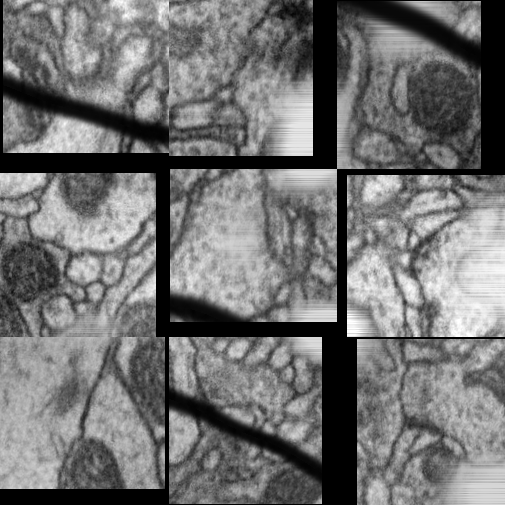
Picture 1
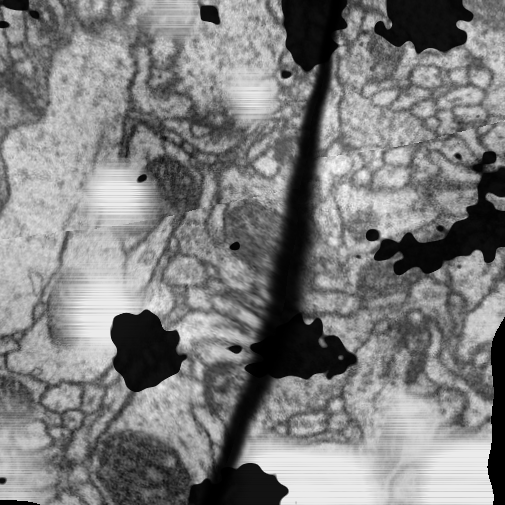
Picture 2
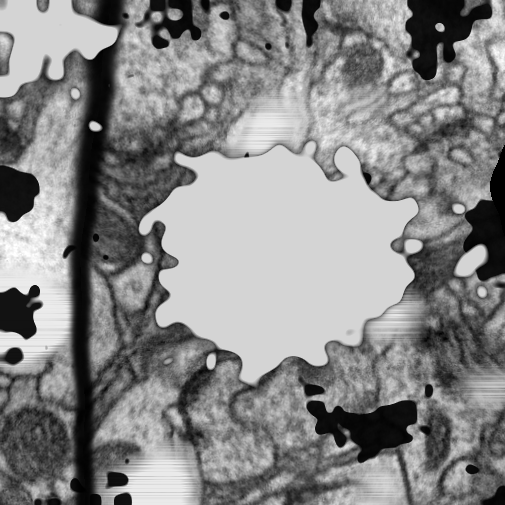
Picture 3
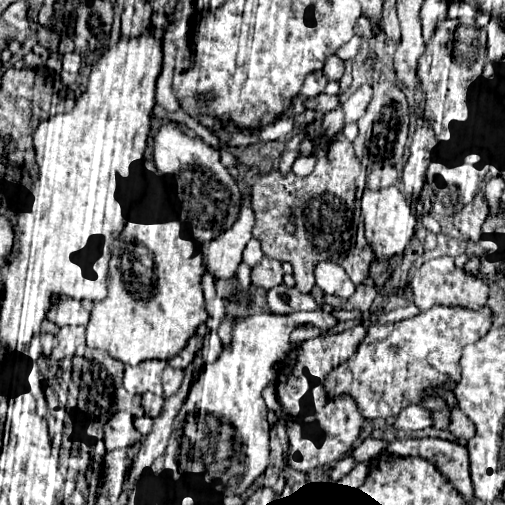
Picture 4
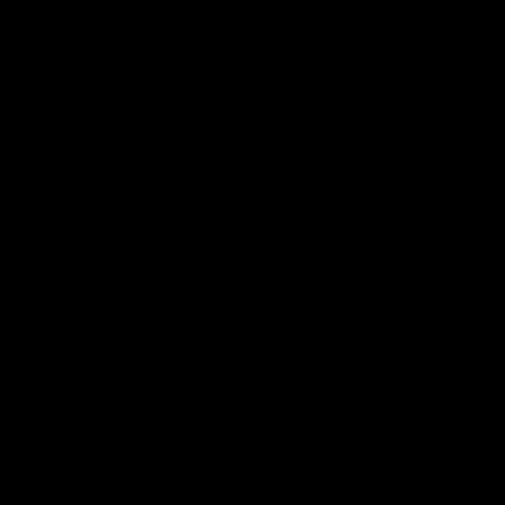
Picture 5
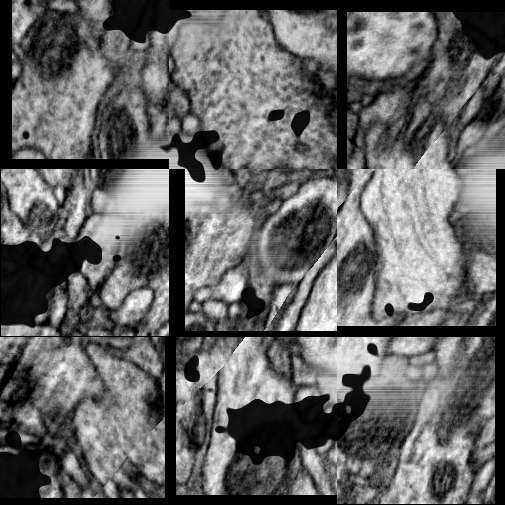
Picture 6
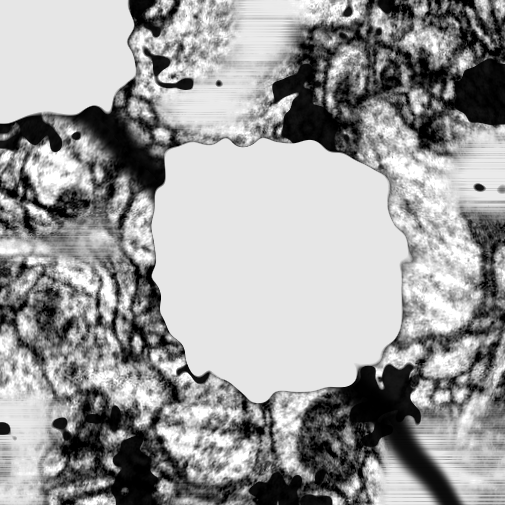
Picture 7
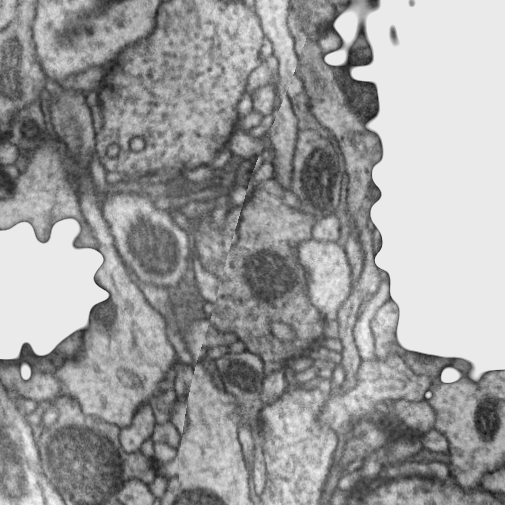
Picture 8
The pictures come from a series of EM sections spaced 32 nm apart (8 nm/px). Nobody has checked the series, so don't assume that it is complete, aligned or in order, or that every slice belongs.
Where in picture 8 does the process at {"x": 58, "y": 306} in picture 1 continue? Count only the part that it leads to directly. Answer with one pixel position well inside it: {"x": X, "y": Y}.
{"x": 137, "y": 498}

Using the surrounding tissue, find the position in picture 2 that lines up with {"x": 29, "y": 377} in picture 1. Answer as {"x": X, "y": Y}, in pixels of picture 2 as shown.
{"x": 43, "y": 204}

